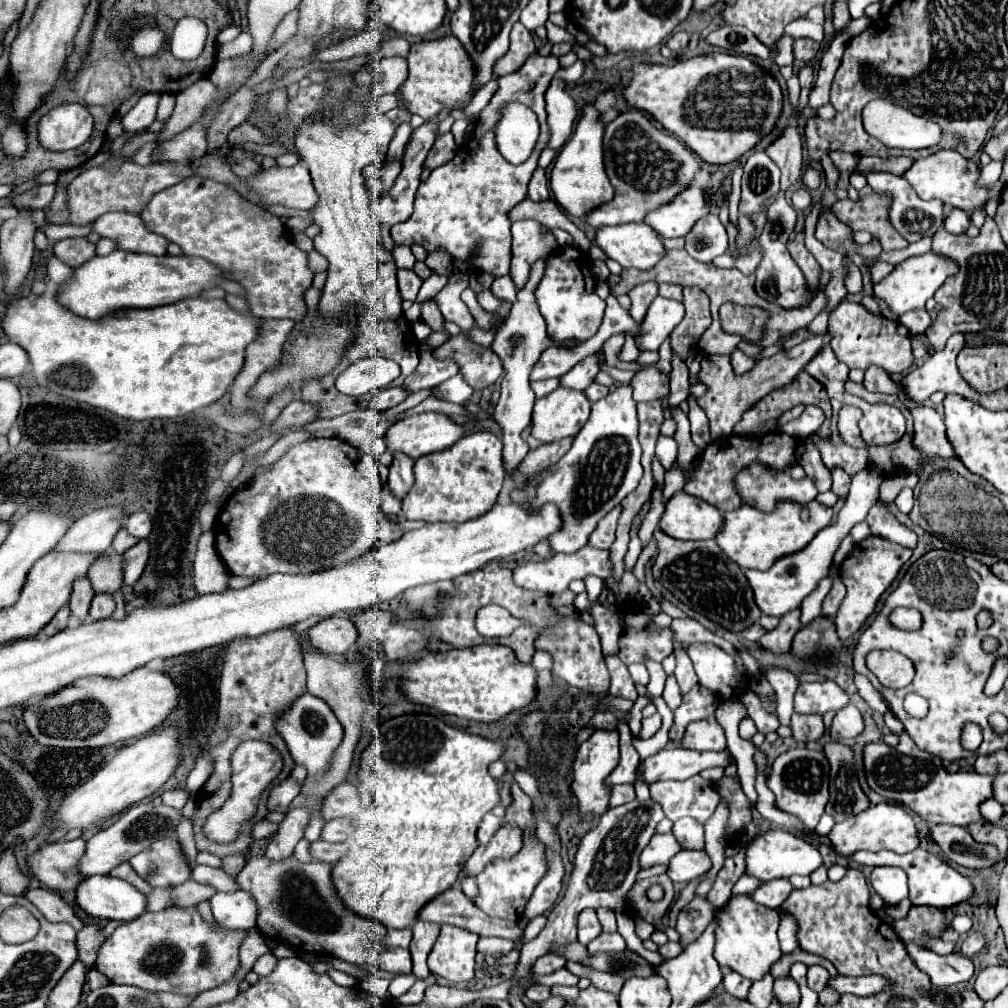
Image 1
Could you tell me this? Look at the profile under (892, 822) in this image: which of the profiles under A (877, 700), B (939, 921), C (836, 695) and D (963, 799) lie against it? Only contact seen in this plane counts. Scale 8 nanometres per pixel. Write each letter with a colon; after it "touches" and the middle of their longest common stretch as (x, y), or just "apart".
A: apart
B: apart
C: apart
D: touches (898, 804)

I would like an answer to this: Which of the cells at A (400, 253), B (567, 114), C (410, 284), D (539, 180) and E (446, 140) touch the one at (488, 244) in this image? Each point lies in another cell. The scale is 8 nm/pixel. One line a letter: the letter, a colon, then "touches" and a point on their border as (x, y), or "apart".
A: touches (402, 243)
B: touches (546, 112)
C: apart
D: touches (529, 182)
E: touches (446, 161)

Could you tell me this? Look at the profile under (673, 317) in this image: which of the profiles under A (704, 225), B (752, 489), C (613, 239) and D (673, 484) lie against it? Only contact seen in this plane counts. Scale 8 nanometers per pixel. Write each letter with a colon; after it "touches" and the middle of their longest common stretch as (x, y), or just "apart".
A: apart
B: apart
C: apart
D: apart

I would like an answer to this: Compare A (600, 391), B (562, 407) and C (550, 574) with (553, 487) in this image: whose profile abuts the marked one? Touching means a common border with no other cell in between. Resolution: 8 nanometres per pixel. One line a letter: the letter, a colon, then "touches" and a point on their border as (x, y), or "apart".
A: touches (599, 399)
B: touches (585, 422)
C: touches (570, 553)

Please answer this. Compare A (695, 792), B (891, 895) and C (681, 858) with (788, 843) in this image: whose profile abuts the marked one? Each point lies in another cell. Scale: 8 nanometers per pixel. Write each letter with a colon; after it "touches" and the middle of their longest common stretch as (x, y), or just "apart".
A: apart
B: apart
C: apart

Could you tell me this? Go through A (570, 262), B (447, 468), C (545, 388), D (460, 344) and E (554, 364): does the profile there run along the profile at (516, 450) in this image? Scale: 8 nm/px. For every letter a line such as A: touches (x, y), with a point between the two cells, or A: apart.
A: touches (537, 288)
B: touches (502, 454)
C: touches (532, 390)
D: touches (499, 357)
E: touches (536, 361)

